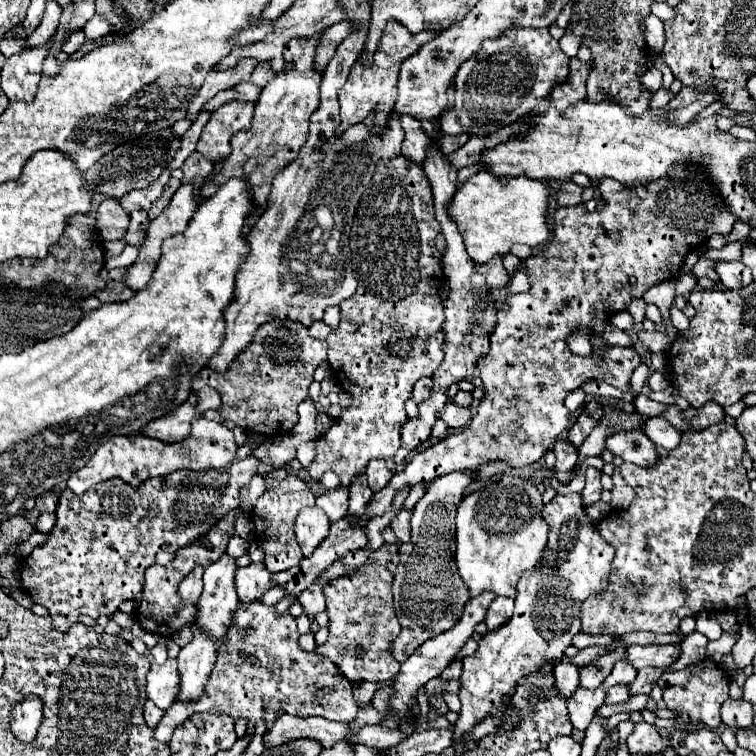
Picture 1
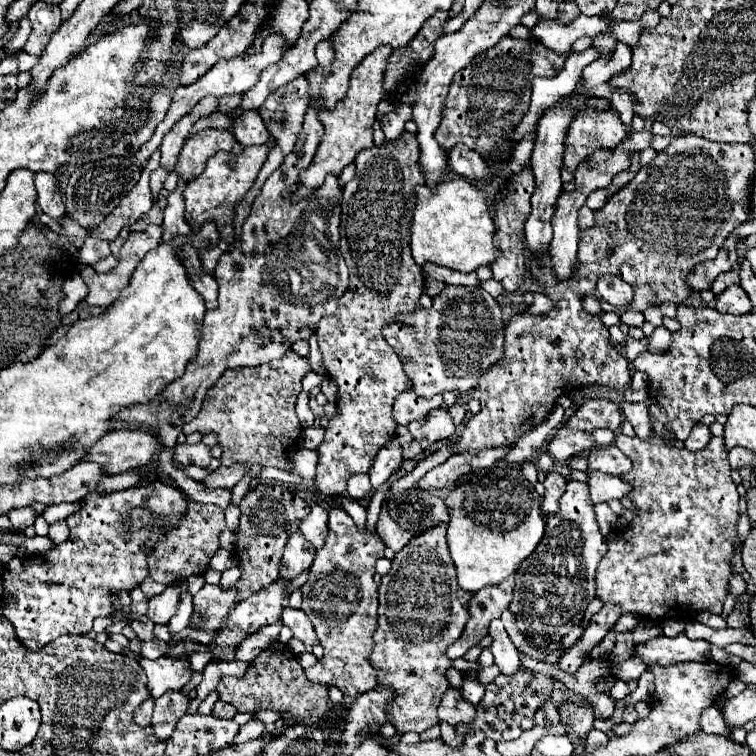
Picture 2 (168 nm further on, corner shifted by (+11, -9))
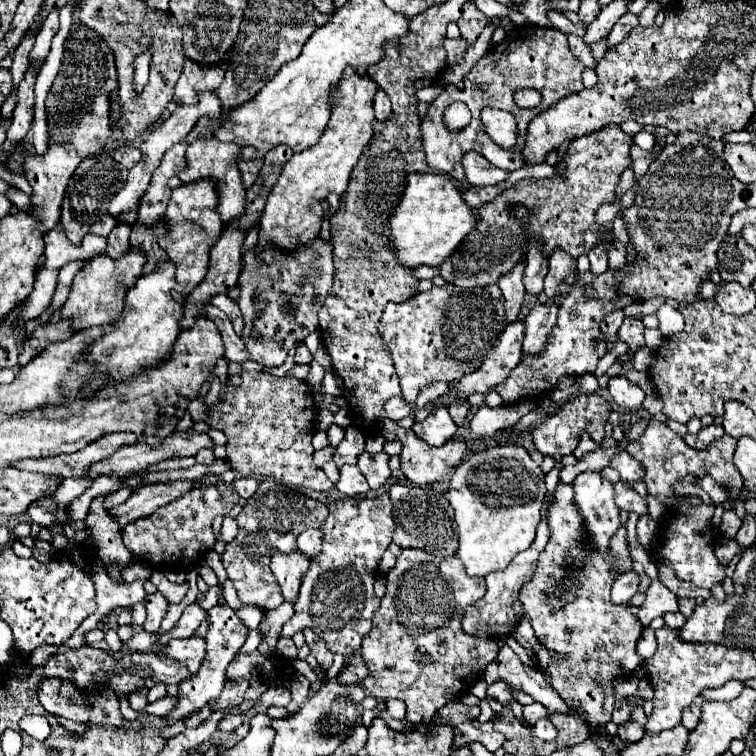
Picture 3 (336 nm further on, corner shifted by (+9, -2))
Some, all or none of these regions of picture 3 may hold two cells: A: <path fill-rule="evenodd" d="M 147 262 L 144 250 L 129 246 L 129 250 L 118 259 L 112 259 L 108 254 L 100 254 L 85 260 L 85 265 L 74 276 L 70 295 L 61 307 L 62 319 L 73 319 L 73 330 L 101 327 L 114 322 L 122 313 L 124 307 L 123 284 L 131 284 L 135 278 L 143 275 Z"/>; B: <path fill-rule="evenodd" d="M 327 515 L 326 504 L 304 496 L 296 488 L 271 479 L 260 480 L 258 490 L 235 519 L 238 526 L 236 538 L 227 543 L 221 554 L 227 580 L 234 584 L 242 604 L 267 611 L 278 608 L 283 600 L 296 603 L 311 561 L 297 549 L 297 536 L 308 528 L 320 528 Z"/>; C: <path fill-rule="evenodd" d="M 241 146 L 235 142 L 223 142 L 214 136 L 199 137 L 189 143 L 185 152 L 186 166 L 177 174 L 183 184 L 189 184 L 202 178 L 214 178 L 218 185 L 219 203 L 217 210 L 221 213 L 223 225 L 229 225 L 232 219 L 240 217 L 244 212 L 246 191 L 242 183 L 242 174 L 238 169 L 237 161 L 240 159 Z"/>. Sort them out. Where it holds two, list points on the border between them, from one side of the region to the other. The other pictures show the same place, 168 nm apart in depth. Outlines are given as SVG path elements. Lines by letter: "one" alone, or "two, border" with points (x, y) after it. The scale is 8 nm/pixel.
A: one
B: two, border (296, 549), (289, 552), (277, 552), (270, 559), (269, 568), (278, 584), (283, 599)
C: one

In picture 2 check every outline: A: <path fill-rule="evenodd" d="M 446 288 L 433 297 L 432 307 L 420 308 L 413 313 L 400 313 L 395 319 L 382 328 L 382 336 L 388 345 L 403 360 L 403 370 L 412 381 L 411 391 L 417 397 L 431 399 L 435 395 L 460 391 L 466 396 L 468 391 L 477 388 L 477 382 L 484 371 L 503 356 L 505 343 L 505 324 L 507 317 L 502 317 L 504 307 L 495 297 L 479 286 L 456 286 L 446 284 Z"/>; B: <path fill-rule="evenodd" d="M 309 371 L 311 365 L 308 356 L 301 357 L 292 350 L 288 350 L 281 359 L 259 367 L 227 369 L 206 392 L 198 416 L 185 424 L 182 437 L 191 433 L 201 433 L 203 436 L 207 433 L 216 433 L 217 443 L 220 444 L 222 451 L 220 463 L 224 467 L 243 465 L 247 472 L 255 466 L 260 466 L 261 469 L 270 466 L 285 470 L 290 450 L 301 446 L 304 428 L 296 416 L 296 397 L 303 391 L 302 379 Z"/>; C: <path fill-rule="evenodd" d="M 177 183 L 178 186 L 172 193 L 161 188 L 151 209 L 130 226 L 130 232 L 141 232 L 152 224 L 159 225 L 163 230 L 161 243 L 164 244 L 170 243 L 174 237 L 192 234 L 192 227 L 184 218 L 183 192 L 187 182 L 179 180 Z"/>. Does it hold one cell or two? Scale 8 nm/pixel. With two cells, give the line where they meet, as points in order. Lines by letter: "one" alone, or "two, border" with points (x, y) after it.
A: one
B: one
C: two, border (169, 193), (164, 209), (161, 225)

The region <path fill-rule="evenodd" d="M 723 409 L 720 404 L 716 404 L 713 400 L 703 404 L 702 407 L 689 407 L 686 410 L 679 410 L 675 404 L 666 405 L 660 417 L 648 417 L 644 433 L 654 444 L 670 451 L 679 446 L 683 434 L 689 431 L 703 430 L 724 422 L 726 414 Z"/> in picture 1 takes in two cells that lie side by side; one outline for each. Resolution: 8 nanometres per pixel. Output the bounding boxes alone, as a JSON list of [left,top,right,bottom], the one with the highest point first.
[[660,400,725,435],[644,417,682,451]]

